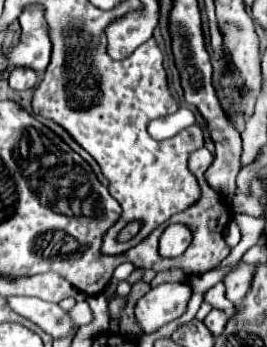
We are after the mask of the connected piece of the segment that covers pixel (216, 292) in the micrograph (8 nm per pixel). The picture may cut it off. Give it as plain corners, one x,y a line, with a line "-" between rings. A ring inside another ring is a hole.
220,282
220,284
212,286
212,288
206,292
204,300
206,300
206,302
210,302
210,304
212,304
212,308
218,308
218,310
222,310
222,312
230,314
230,312
232,312
232,308
234,308
234,304
224,296
224,292
226,292
226,286

